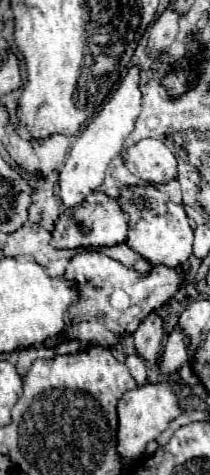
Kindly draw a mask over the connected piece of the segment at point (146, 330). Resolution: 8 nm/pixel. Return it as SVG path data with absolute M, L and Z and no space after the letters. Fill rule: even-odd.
M150 313L136 329L136 333L132 335L138 355L142 355L146 361L158 361L160 355L160 347L162 347L162 337L164 337L164 329L162 329L162 317L158 313Z

